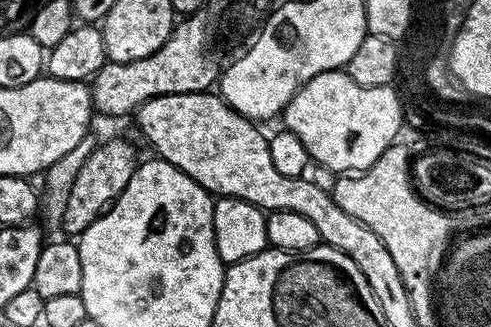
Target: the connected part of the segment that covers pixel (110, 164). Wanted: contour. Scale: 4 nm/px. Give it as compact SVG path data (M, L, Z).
M106 139L101 142L92 155L85 159L70 190L62 225L68 237L79 237L83 234L120 197L126 184L133 178L139 162L140 155L137 155L135 147L126 140Z

